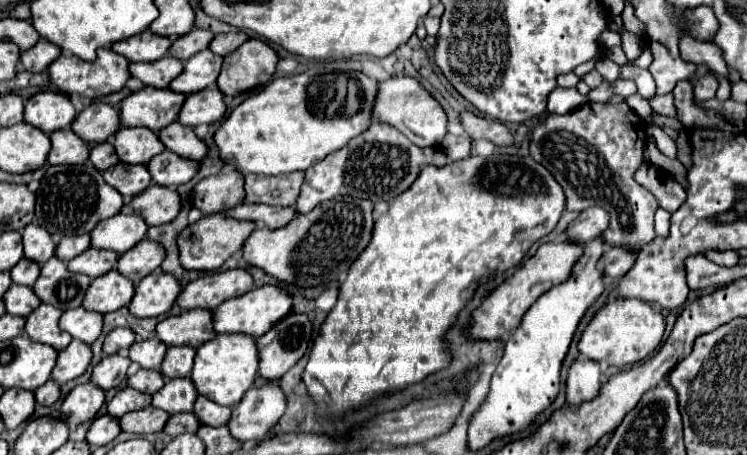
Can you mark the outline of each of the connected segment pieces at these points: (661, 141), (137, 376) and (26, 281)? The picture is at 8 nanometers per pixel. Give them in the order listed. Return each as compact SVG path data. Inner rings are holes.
M652 126L650 134L655 138L656 145L660 151L671 159L677 159L677 147L675 142L663 131L663 129Z
M138 369L134 375L130 375L126 379L126 383L128 383L128 387L132 387L136 391L154 395L164 385L164 379L158 369Z
M20 259L20 261L10 269L10 275L12 275L12 281L14 281L16 285L32 287L34 281L38 279L38 275L40 275L40 267L38 267L38 263L32 263L30 259Z

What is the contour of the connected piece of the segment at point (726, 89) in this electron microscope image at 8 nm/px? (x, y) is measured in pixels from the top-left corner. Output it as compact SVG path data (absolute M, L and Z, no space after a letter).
M708 72L713 73L715 77L718 78L719 87L716 92L716 98L722 99L722 101L724 101L724 99L728 99L728 97L730 97L730 83L728 83L728 79L726 79L724 75L720 75L716 72Z

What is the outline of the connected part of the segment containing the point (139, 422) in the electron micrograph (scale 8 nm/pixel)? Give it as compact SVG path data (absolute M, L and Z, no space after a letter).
M144 407L144 409L122 415L120 427L122 431L132 435L148 435L148 433L162 431L166 421L168 421L168 415L164 415L162 411L156 411L154 407Z

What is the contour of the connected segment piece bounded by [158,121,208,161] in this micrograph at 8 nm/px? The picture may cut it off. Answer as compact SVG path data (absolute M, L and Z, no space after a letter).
M174 121L174 123L170 123L168 127L160 129L160 131L158 131L158 137L160 137L160 141L164 143L164 147L166 147L168 151L172 151L172 153L176 153L176 155L180 155L180 157L186 157L186 159L200 161L200 159L206 155L206 151L208 151L206 143L200 141L200 139L194 135L192 129L180 125L178 121Z

